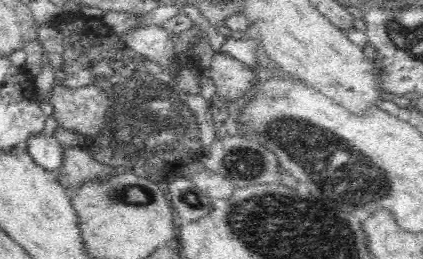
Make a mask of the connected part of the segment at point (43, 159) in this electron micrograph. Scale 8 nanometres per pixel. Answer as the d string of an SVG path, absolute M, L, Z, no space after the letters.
M43 133L40 136L32 136L27 152L32 155L38 166L47 171L59 173L64 166L64 148L53 135Z

